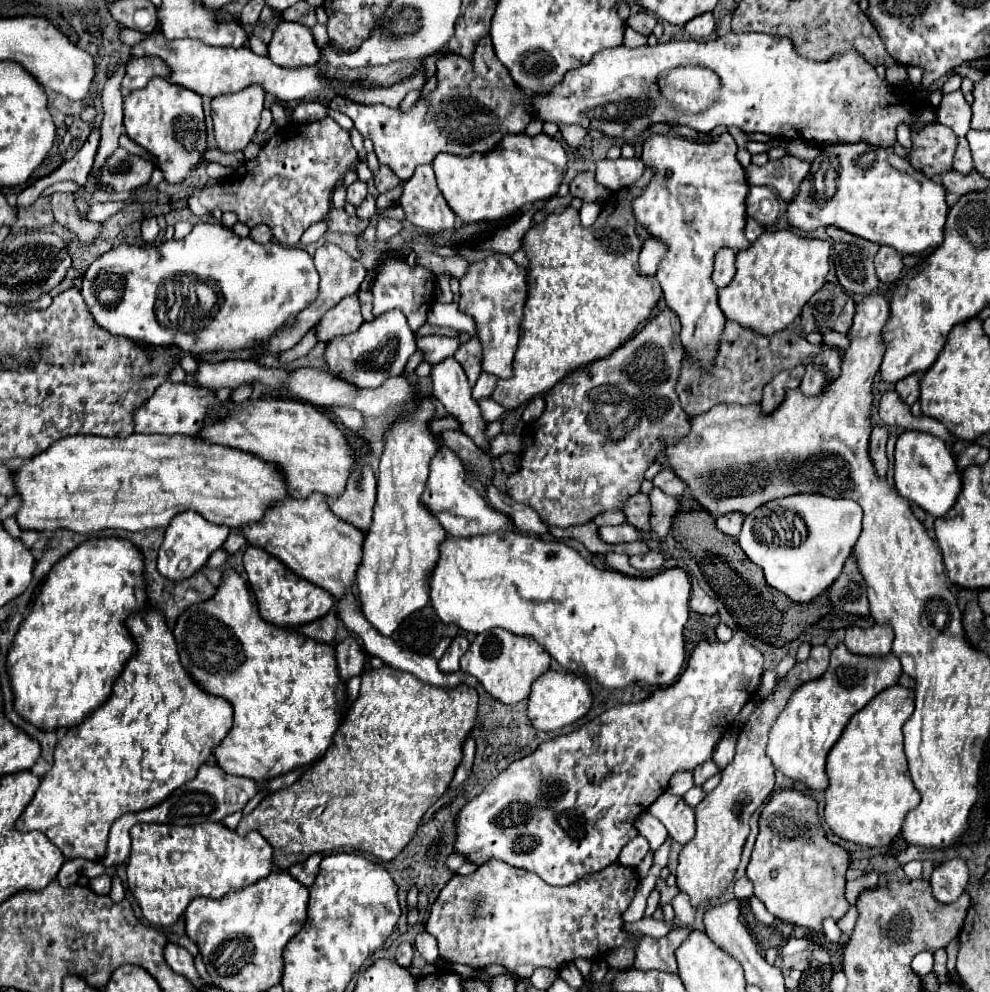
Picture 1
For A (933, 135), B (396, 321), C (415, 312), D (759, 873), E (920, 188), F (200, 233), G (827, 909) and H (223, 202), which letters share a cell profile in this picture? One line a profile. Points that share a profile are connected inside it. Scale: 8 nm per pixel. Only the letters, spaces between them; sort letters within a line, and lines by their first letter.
A
B
C
D G
E
F
H

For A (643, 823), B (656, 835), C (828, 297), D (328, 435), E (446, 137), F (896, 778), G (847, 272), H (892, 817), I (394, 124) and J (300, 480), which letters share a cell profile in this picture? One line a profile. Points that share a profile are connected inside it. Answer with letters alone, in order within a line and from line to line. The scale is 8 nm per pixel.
A B
C
D J
E I
F H
G

